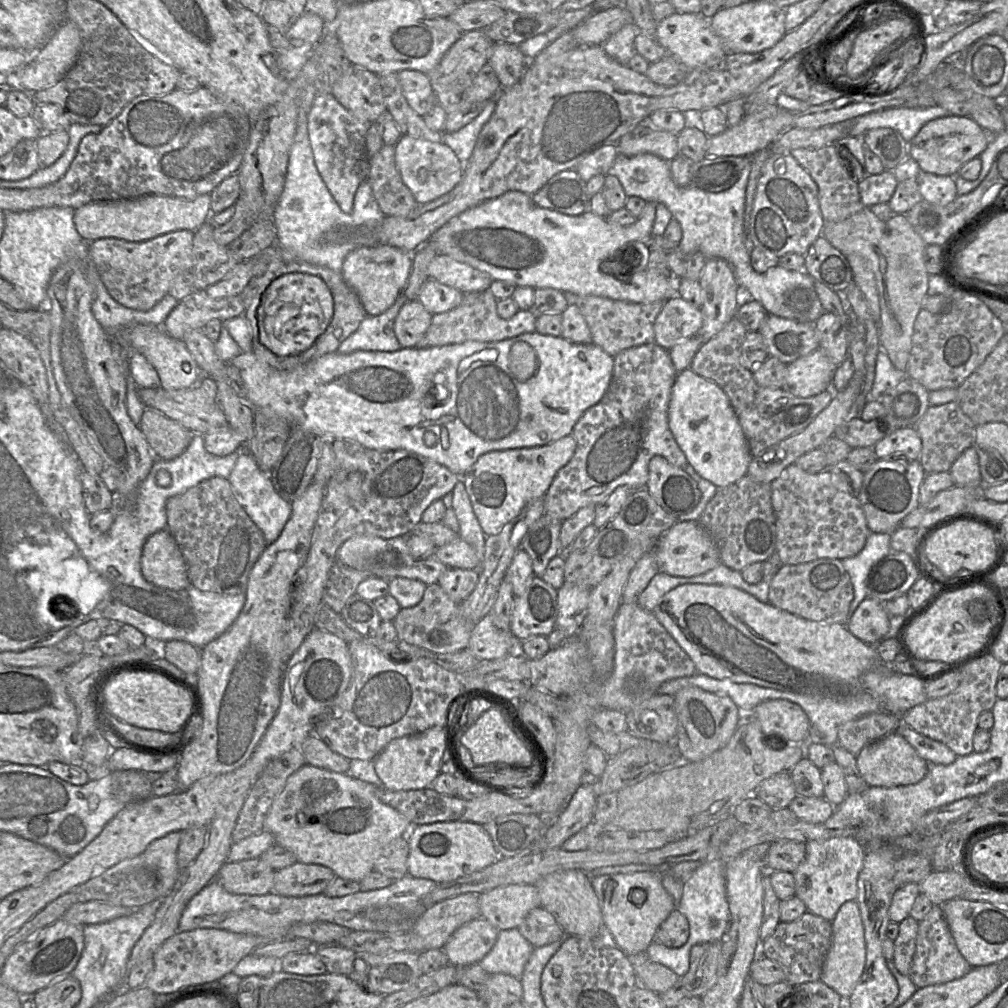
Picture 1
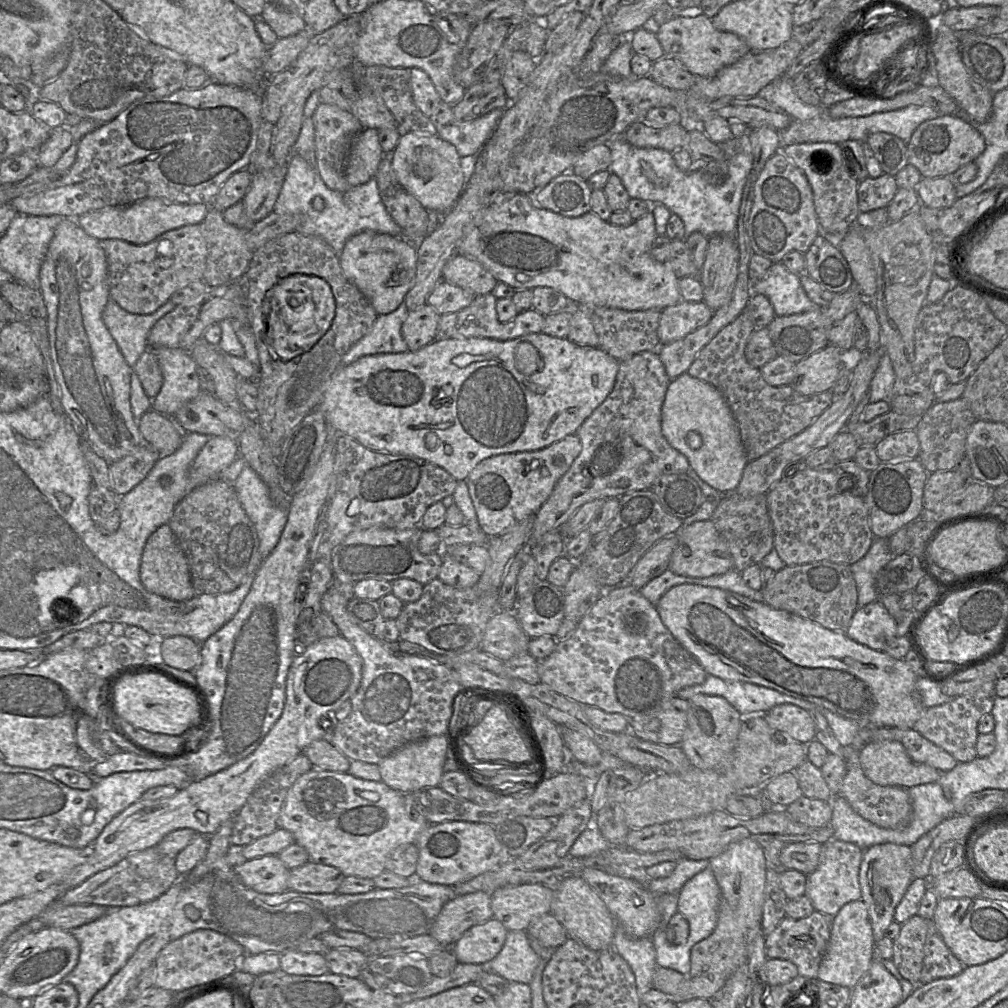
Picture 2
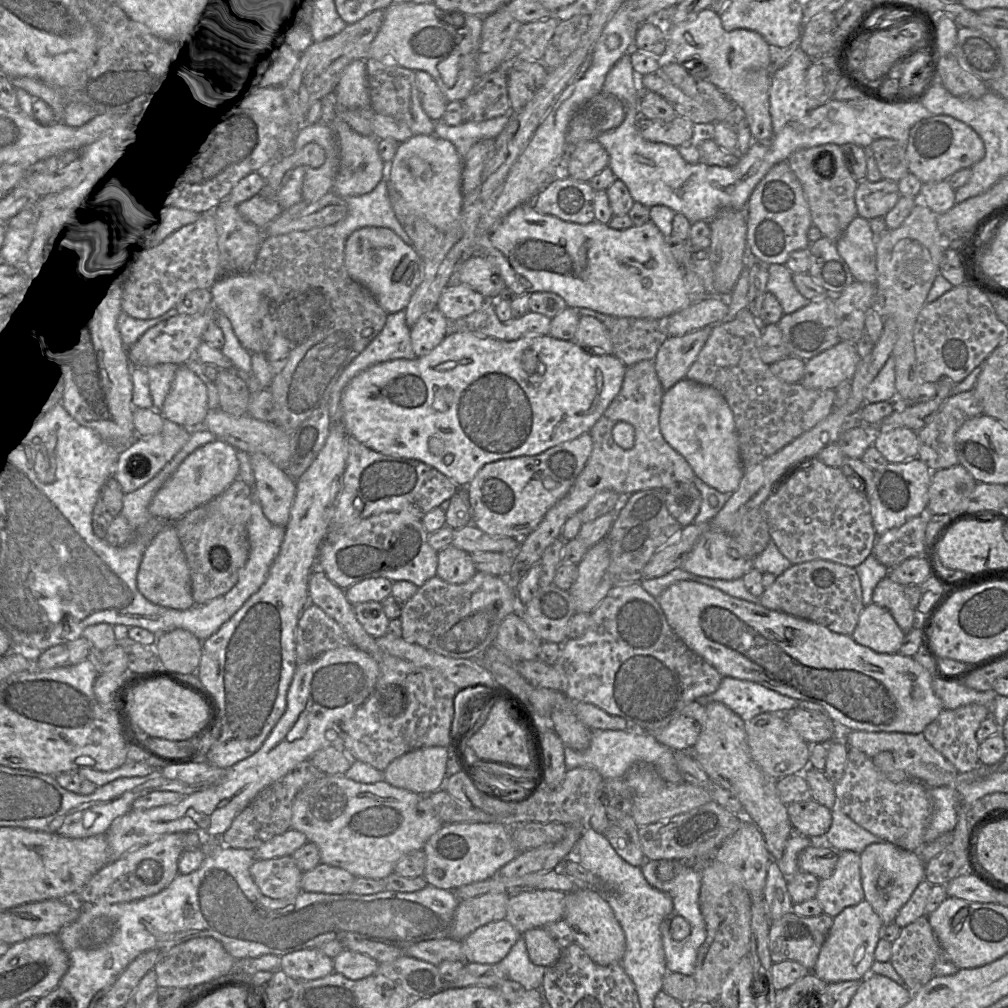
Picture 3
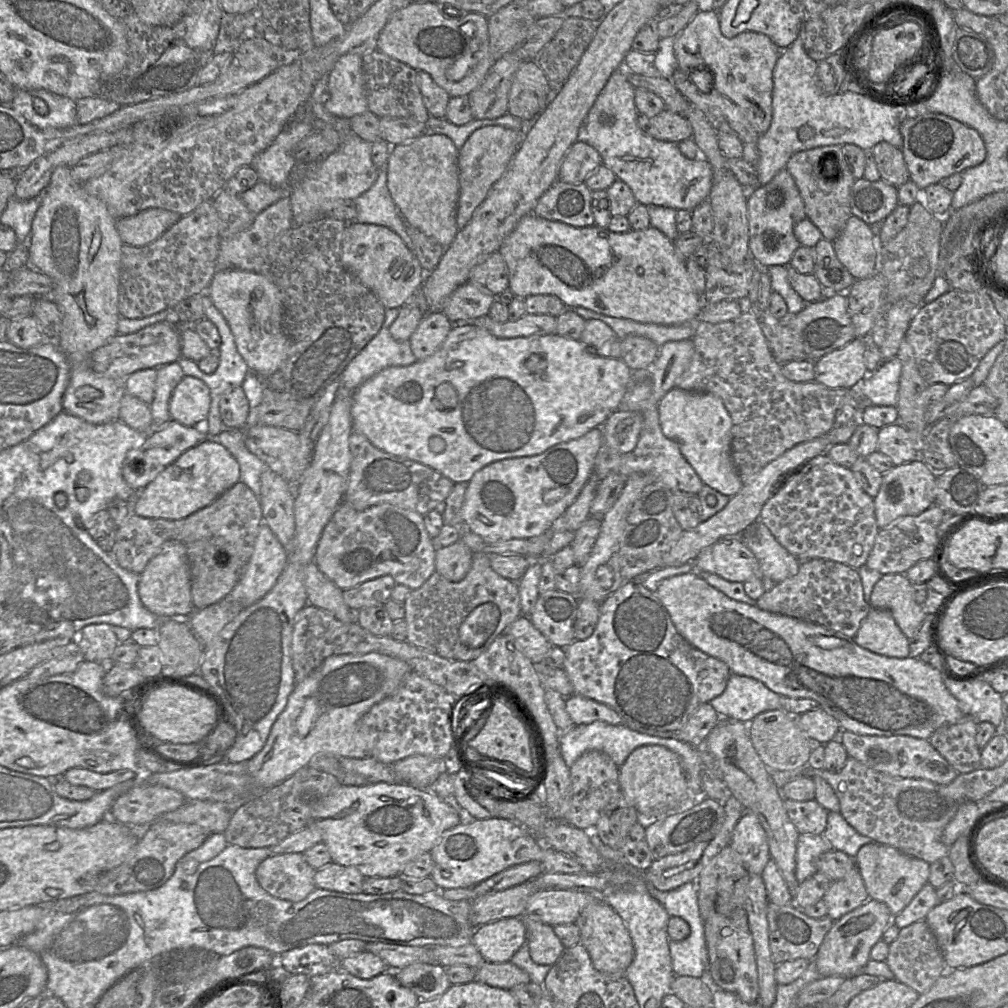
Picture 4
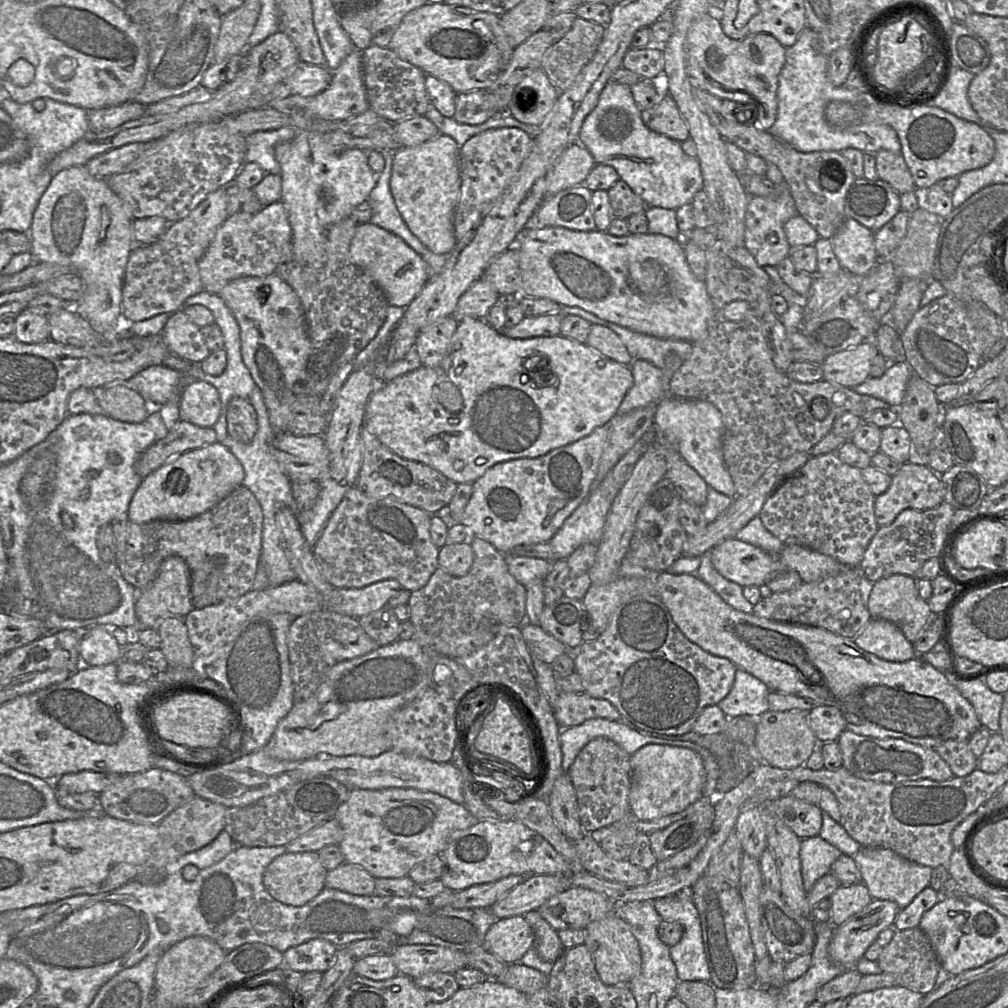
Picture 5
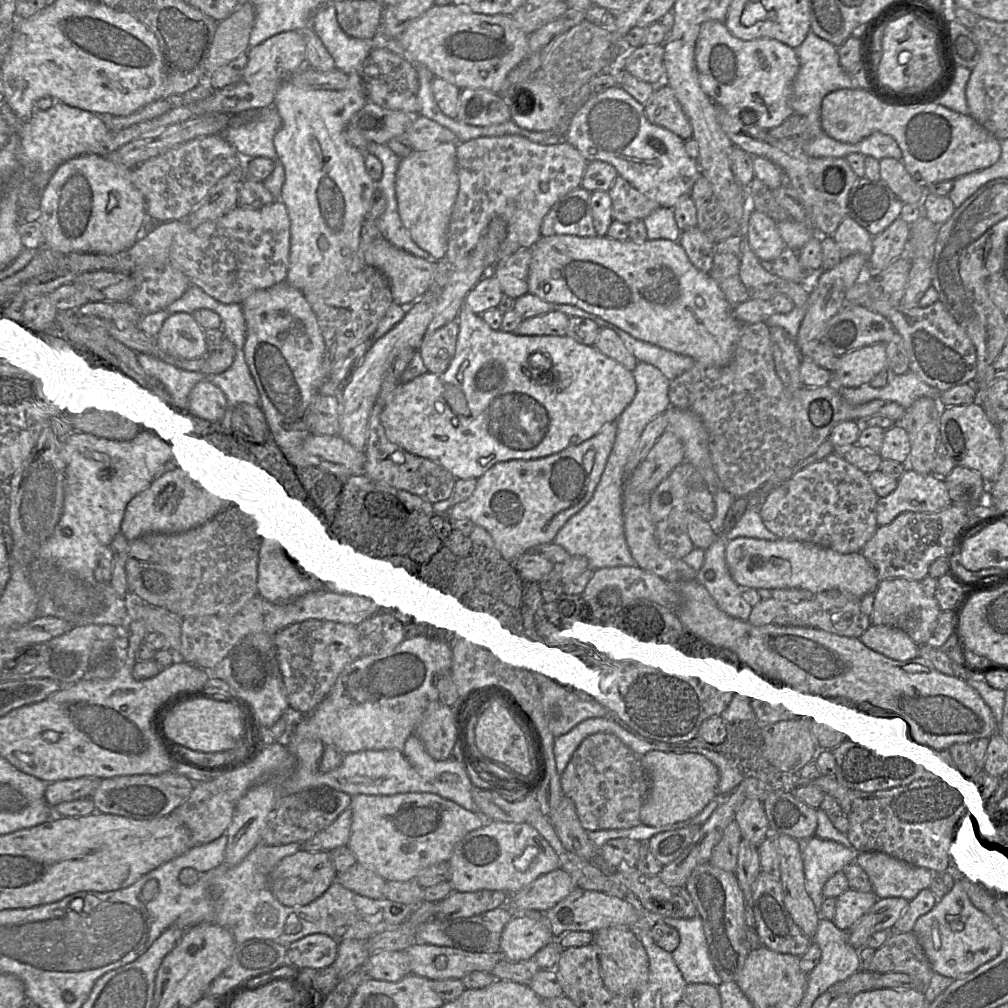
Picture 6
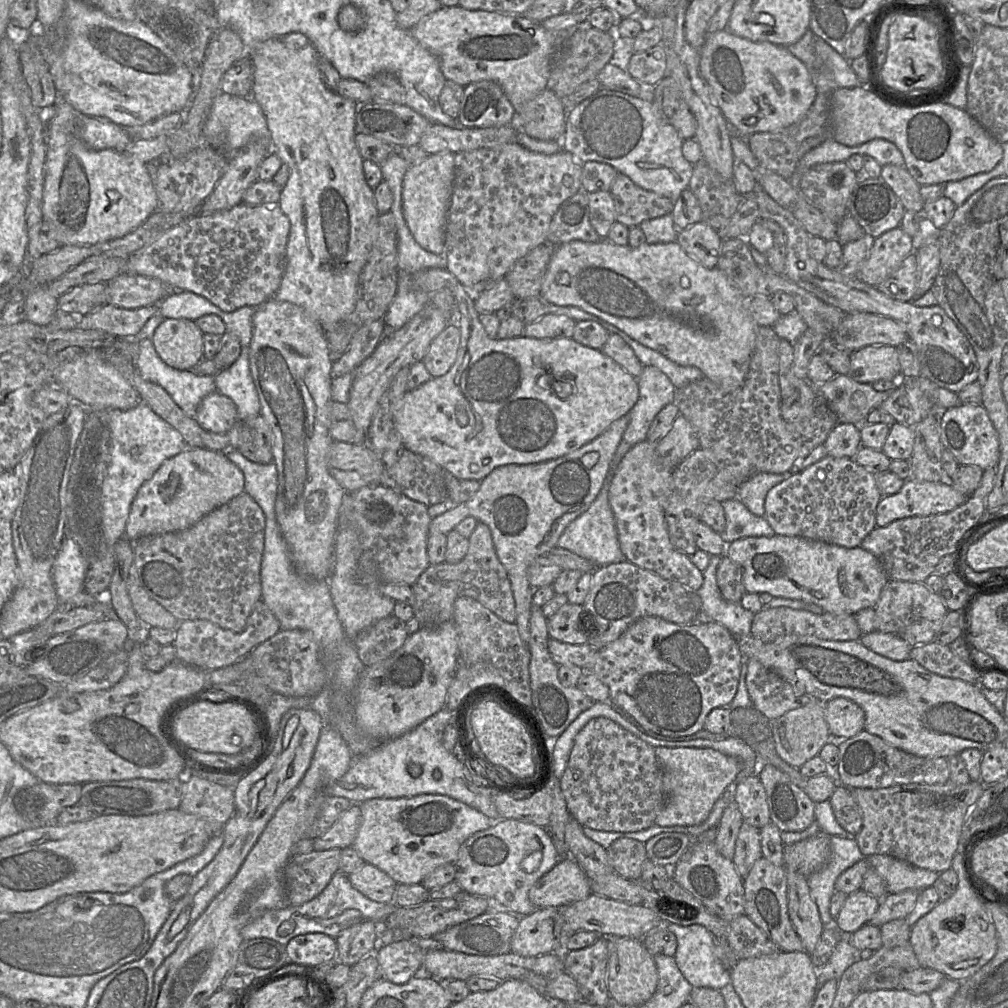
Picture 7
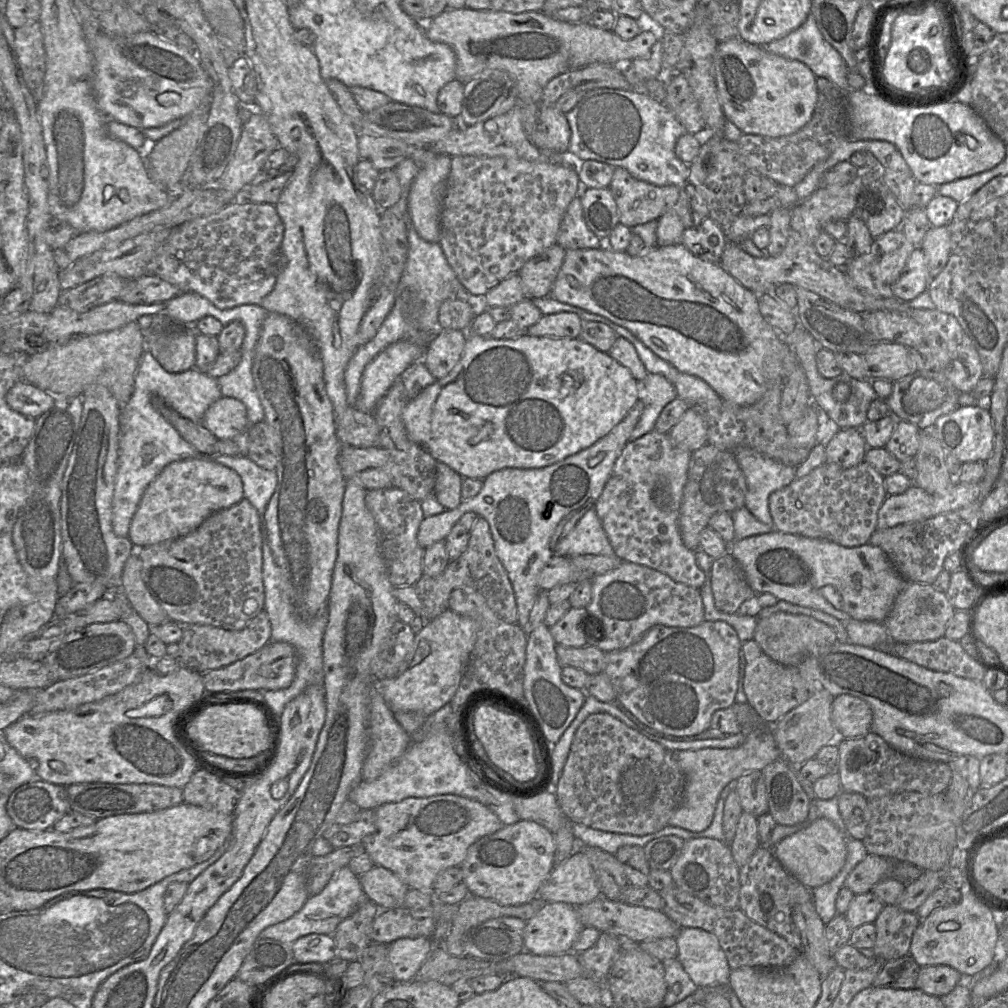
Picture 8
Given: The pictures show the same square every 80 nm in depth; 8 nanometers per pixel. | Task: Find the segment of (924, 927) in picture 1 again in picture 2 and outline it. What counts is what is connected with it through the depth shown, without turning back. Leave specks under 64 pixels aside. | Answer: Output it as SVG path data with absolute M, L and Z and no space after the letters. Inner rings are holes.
M931 928L924 945L920 985L960 974L966 966L951 952L935 928Z

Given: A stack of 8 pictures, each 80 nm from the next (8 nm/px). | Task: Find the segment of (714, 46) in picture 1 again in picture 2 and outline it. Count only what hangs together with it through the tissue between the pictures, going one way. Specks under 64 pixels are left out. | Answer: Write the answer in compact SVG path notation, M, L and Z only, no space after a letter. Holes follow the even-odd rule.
M700 10L678 13L669 22L654 29L665 56L681 63L695 76L713 77L722 68L735 63L751 51L738 35L716 29L711 18Z

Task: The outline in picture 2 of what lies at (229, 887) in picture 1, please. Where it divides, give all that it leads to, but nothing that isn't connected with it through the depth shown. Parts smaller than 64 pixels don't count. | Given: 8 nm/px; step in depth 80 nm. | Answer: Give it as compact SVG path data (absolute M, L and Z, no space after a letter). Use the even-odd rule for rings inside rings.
M277 855L247 860L235 867L240 881L261 894L278 894L287 891L290 869Z

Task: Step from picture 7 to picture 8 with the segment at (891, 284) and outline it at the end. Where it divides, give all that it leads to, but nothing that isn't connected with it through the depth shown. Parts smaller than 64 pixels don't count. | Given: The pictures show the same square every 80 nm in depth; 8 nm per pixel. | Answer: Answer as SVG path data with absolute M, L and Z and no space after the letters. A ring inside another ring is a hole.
M915 247L910 254L900 277L892 286L895 298L909 302L928 290L930 274L921 247Z

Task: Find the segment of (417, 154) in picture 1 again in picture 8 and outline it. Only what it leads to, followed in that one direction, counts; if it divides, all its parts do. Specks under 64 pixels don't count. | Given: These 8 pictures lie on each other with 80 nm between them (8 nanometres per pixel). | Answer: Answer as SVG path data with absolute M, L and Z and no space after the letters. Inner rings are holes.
M437 155L421 168L408 194L408 212L416 233L427 242L439 243L440 214L451 156Z

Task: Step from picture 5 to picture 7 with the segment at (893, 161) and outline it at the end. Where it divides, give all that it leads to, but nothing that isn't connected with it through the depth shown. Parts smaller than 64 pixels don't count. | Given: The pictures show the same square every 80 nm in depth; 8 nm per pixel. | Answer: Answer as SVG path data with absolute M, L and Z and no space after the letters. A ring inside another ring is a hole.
M892 164L882 166L880 177L896 194L905 210L923 210L924 200L920 194L920 185L905 167Z

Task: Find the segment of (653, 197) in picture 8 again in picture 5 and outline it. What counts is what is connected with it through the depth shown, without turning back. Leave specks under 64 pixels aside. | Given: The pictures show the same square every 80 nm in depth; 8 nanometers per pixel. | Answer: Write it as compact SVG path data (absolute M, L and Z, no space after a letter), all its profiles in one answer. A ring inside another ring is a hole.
M619 179L607 192L613 218L627 220L631 215L645 212L649 207L622 179Z

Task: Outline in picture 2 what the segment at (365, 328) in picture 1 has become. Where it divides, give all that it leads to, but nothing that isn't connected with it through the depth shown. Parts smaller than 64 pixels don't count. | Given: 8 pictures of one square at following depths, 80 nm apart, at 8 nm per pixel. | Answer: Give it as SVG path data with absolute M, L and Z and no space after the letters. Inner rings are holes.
M404 301L395 311L387 315L378 315L371 331L343 356L341 366L348 366L364 356L409 351L401 333L402 324L408 313Z

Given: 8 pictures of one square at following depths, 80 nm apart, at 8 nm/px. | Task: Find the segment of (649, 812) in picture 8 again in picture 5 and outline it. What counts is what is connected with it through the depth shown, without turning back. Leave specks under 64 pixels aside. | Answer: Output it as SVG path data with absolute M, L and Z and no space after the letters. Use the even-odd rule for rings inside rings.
M597 737L582 748L568 769L567 774L577 797L581 825L586 832L610 826L630 813L630 757L631 755L614 741Z

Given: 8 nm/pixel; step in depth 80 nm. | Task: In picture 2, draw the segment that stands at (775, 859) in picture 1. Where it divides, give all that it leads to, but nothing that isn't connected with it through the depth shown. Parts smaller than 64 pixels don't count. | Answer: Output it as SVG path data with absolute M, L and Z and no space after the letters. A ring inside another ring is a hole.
M788 843L780 852L780 864L808 875L817 868L822 848L820 843Z

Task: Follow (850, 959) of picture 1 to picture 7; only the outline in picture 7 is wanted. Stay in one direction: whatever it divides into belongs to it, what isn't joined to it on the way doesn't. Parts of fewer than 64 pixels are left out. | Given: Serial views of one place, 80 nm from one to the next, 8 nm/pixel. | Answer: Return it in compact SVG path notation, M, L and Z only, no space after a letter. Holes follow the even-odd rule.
M906 890L887 894L880 902L879 908L868 924L881 927L897 919L905 919L913 910L920 891Z

